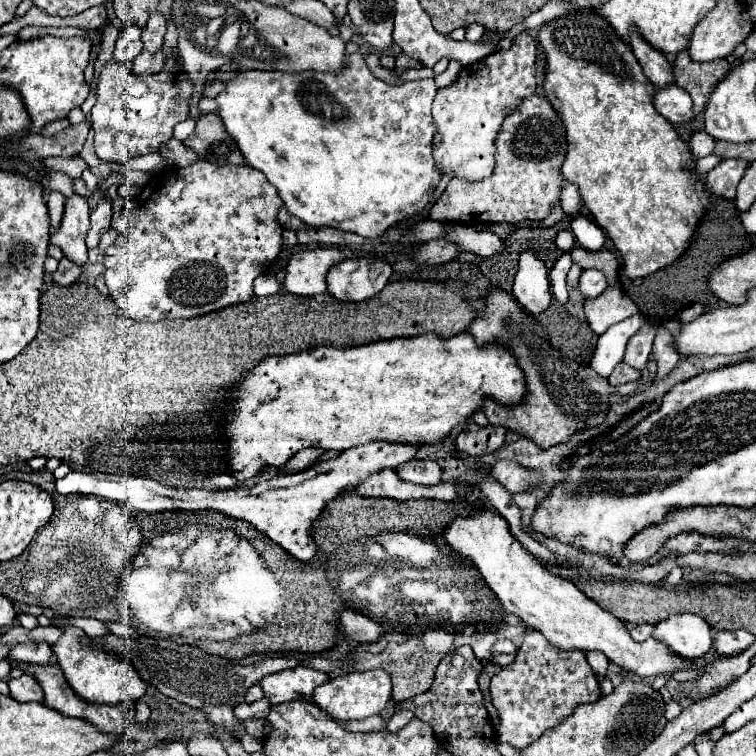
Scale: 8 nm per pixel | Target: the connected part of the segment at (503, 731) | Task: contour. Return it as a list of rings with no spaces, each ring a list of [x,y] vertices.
[[[531,630],[517,650],[515,662],[491,678],[493,706],[501,718],[497,738],[517,750],[527,748],[545,730],[555,728],[569,716],[575,706],[591,704],[599,696],[599,680],[581,650],[559,650],[541,632]]]

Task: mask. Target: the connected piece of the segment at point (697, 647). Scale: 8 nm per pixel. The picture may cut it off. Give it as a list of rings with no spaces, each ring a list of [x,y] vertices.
[[[673,614],[673,616],[667,616],[665,620],[661,620],[661,622],[655,624],[653,638],[655,638],[657,642],[665,644],[671,654],[683,656],[683,658],[687,658],[687,660],[701,658],[701,656],[713,646],[711,626],[709,626],[703,618],[699,618],[699,616],[695,616],[695,614]]]

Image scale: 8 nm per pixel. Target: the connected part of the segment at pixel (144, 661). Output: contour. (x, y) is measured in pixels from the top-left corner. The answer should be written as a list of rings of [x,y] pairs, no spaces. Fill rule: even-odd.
[[[105,636],[105,638],[95,638],[93,644],[103,646],[113,654],[131,658],[133,666],[139,670],[139,674],[143,674],[143,680],[147,680],[151,686],[159,690],[163,688],[165,696],[175,698],[191,708],[203,710],[209,716],[209,720],[215,722],[219,728],[233,732],[247,752],[259,752],[261,740],[255,736],[249,736],[243,730],[239,720],[233,716],[233,708],[243,702],[245,692],[253,684],[257,684],[257,680],[261,680],[263,676],[279,672],[279,670],[295,668],[301,664],[299,658],[281,656],[281,658],[265,658],[259,664],[251,664],[251,666],[239,666],[227,658],[211,656],[191,644],[177,644],[175,640],[155,640],[147,636],[139,636],[137,640],[121,638],[121,636]]]

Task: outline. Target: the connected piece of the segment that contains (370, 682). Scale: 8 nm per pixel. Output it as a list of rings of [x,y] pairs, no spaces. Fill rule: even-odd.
[[[367,670],[367,672],[349,672],[337,678],[329,678],[325,684],[315,688],[313,702],[325,710],[337,722],[347,720],[363,720],[367,716],[379,714],[391,698],[391,676],[383,670]]]

